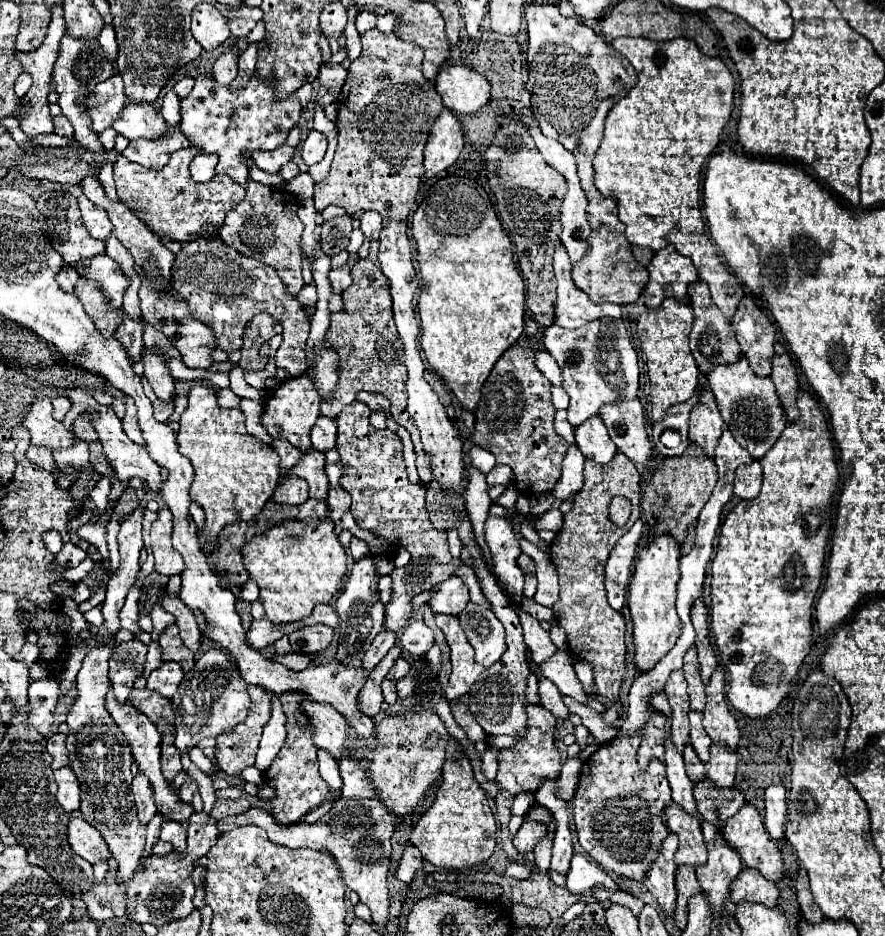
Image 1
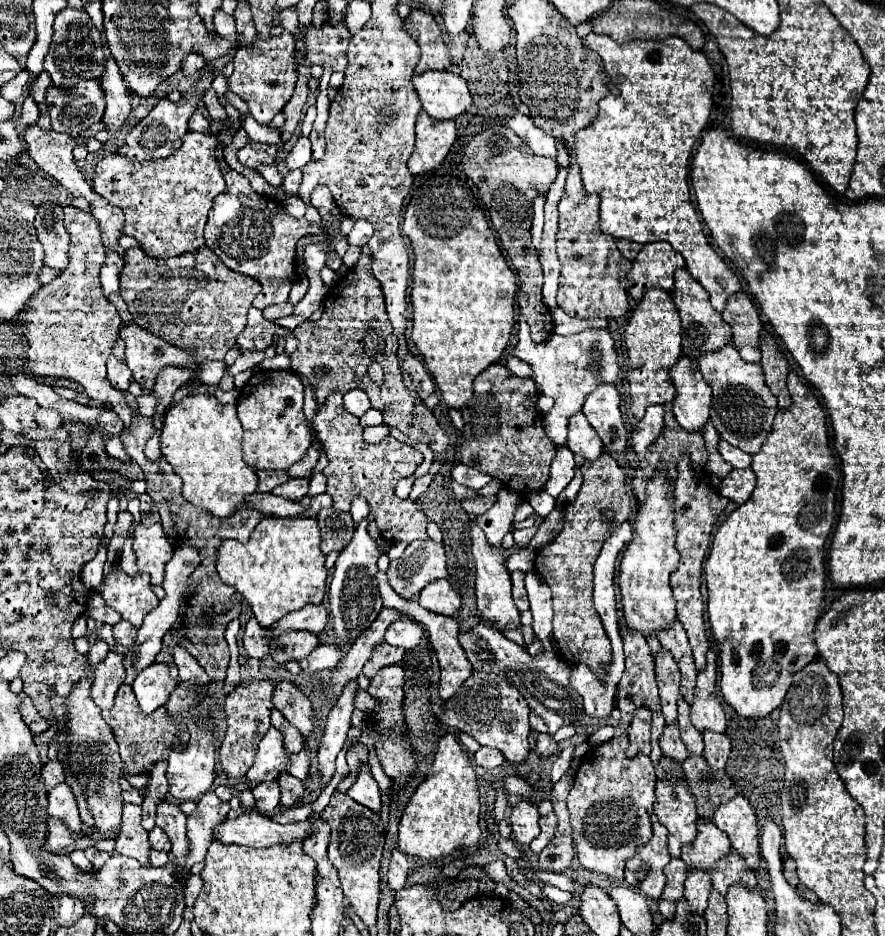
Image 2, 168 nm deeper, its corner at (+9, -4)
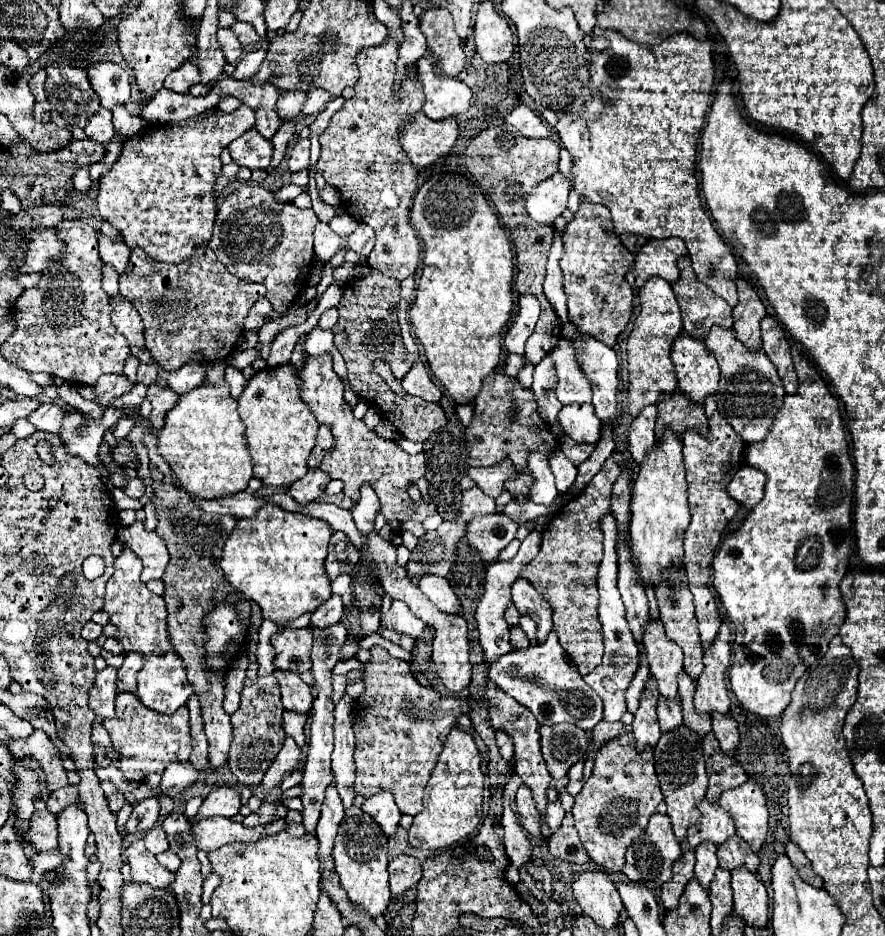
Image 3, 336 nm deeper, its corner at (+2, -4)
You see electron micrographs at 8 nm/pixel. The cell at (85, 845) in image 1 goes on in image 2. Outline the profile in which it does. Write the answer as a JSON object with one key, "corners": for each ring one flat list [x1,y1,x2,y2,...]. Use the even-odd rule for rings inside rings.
{"corners":[[48,818,48,836,46,836,46,844,44,848,48,848,50,852,58,852,66,846,70,846,72,842,76,842,80,836,72,834,58,818]]}

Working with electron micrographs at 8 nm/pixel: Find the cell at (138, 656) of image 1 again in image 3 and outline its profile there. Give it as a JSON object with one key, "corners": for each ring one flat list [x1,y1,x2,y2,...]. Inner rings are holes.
{"corners":[[107,666,95,678,95,684,89,692,89,706,101,718,115,716,115,698,117,698,117,668]]}

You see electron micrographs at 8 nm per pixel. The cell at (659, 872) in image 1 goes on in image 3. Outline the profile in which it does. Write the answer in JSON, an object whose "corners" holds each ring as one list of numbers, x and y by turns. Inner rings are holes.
{"corners":[[655,814,655,816,651,816,645,834,627,850,627,856,625,856,627,862,625,862,623,872,631,882,637,882,651,890,657,890,671,878,671,866,679,856,681,856,681,846,673,836,669,816]]}

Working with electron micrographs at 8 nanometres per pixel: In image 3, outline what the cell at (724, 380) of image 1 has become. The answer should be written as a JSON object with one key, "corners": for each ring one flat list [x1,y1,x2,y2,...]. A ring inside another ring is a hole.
{"corners":[[713,328,705,336,705,348,717,358,721,368,721,384,719,384,719,392,715,394,719,414,733,426,733,430,747,444,761,442,767,436,775,420,775,414,783,406,783,398,785,398,785,390,777,376,775,366,771,364,771,360,763,350,751,352,749,348,745,348,735,338,733,330]]}

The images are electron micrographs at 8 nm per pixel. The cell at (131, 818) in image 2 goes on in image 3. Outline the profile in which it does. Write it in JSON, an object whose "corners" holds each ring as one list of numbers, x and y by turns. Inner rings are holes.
{"corners":[[143,838,133,840,125,848,125,856,131,864,131,874,135,882,147,882,153,888,169,888,173,880,173,872,163,868,157,858,145,848]]}

